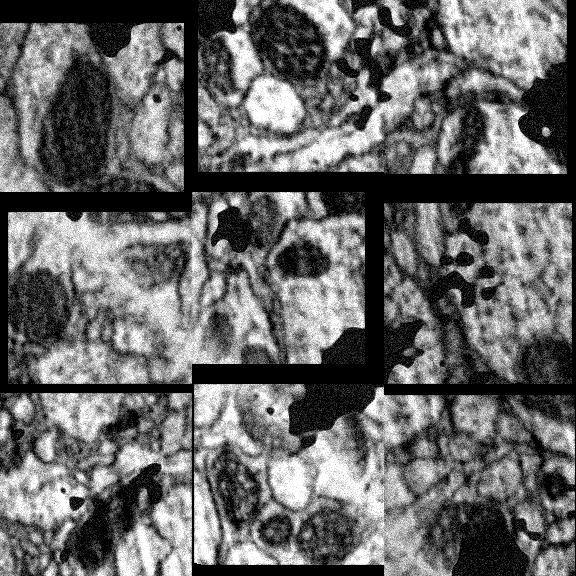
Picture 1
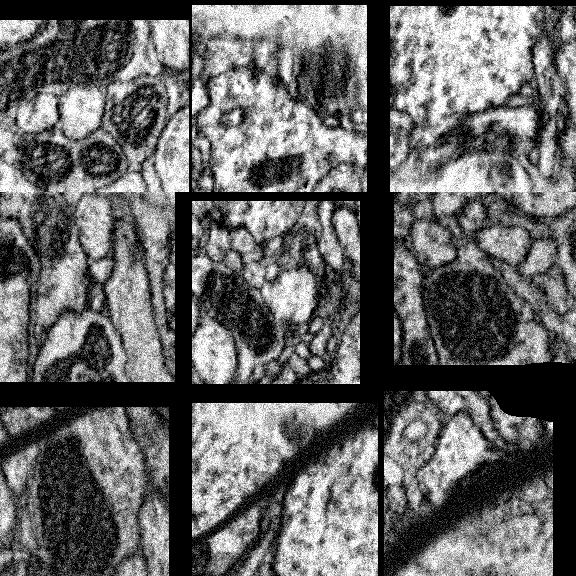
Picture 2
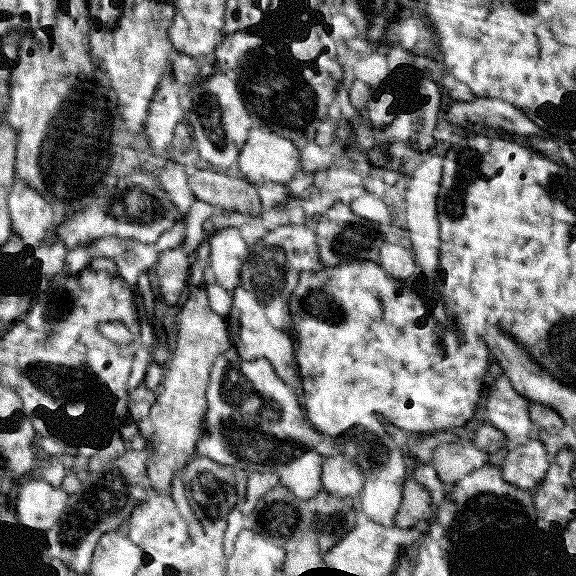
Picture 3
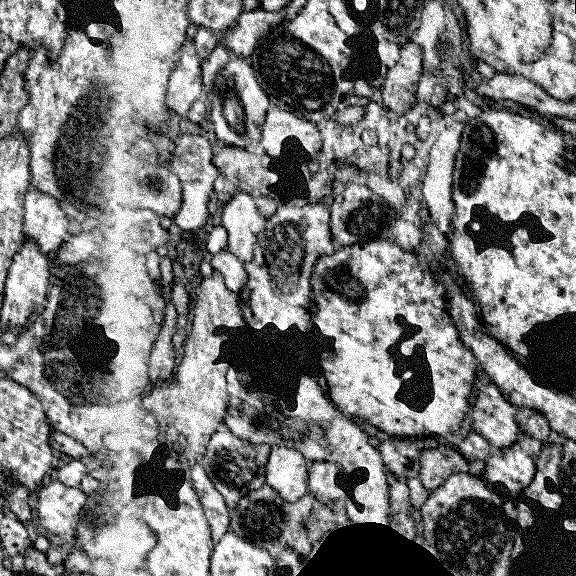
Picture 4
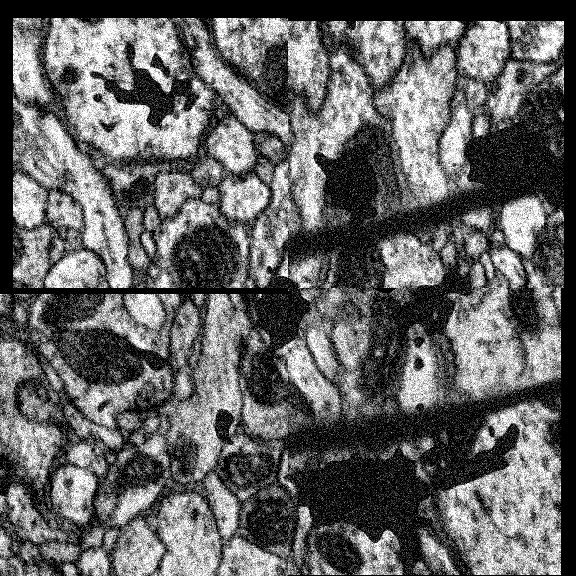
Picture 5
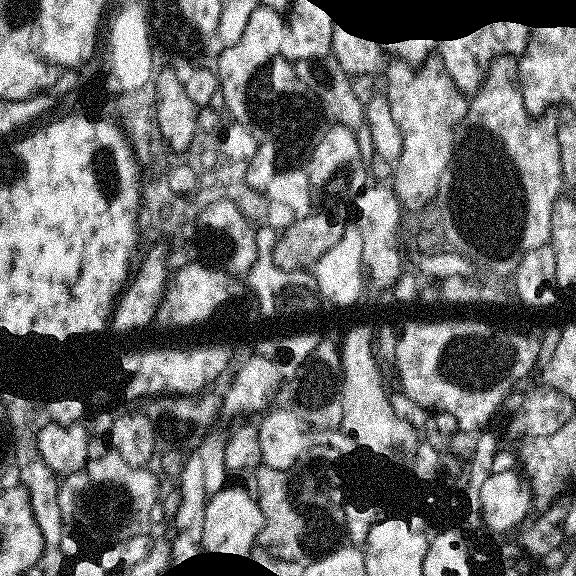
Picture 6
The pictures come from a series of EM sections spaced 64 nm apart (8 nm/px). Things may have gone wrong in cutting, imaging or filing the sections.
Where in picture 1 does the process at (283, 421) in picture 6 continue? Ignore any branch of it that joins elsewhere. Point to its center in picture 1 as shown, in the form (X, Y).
(291, 479)

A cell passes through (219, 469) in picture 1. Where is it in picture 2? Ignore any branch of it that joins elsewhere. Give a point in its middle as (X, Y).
(134, 114)

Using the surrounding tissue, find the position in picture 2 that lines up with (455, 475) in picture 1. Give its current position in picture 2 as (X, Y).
(479, 241)

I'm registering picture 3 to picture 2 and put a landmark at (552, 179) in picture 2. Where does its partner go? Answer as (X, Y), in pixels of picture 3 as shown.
(423, 160)

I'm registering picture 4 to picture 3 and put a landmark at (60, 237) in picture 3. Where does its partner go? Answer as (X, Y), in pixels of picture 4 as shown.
(77, 234)

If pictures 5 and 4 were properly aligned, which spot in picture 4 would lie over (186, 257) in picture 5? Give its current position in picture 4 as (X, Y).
(452, 531)

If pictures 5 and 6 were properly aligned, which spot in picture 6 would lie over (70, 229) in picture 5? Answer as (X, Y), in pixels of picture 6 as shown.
(238, 468)

